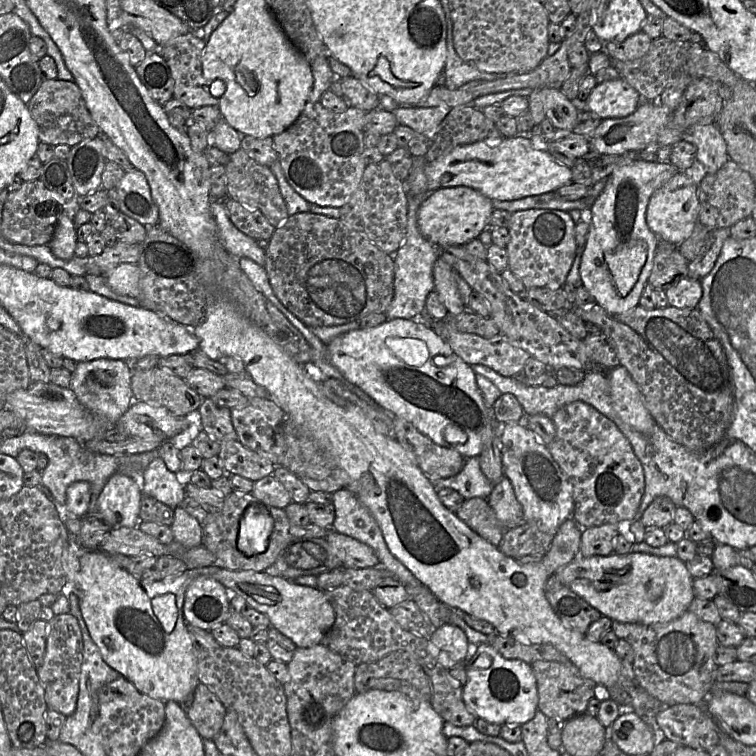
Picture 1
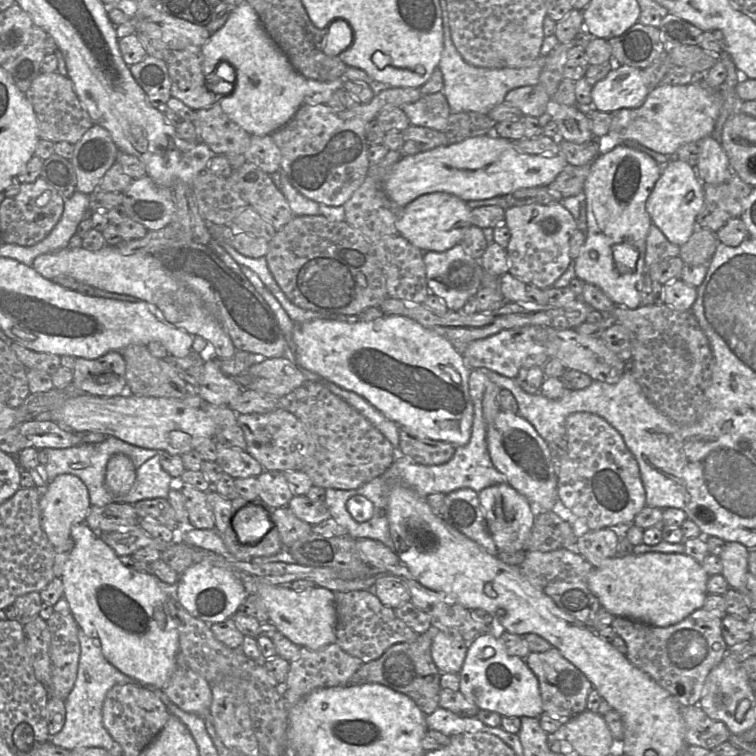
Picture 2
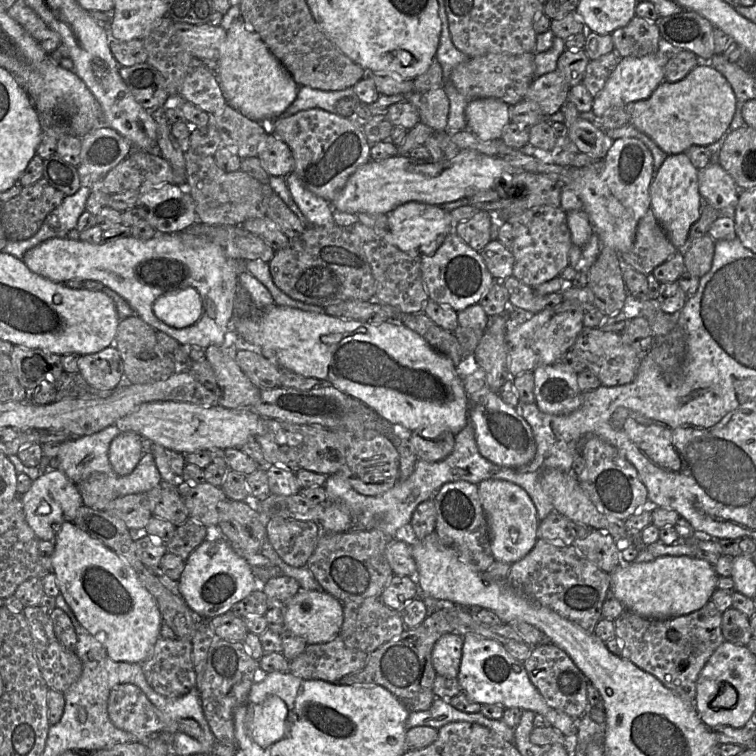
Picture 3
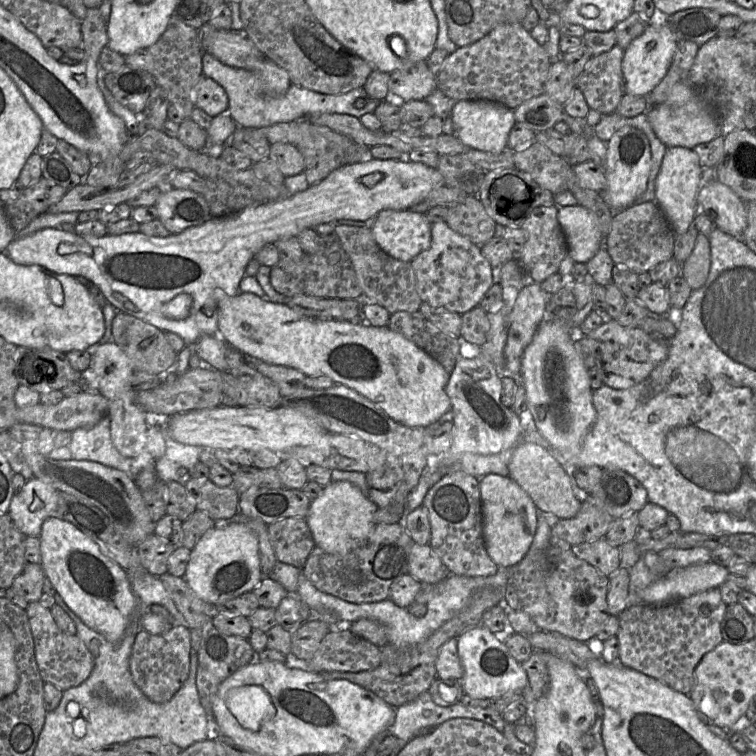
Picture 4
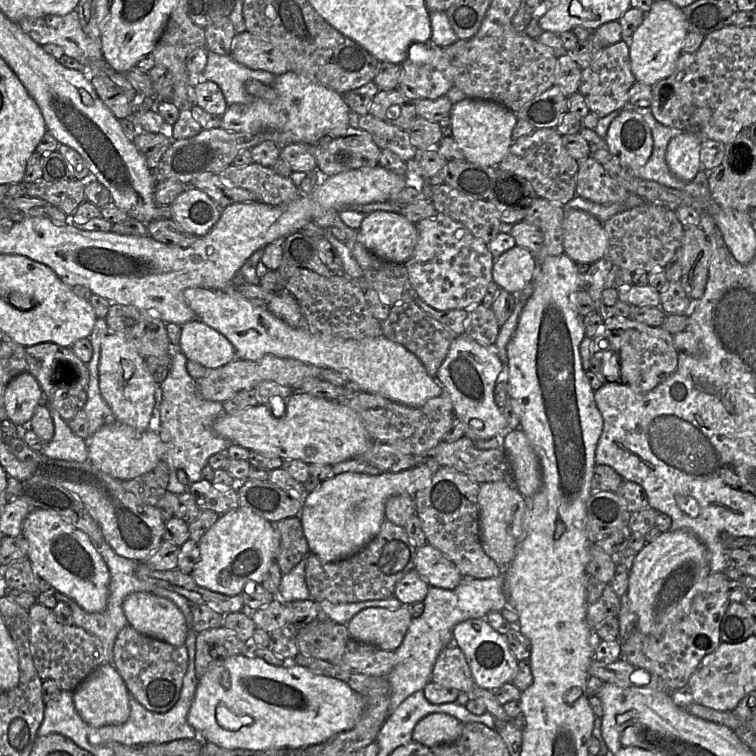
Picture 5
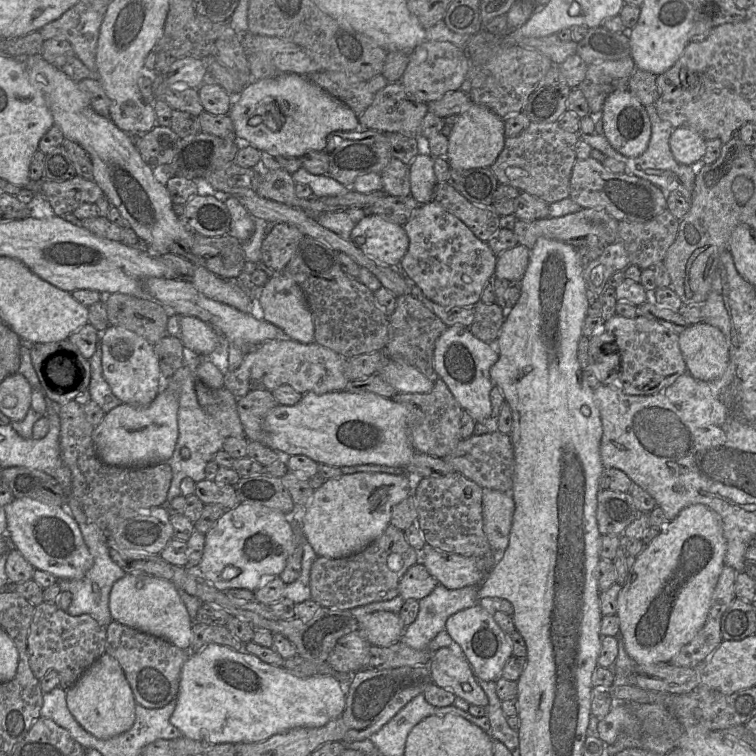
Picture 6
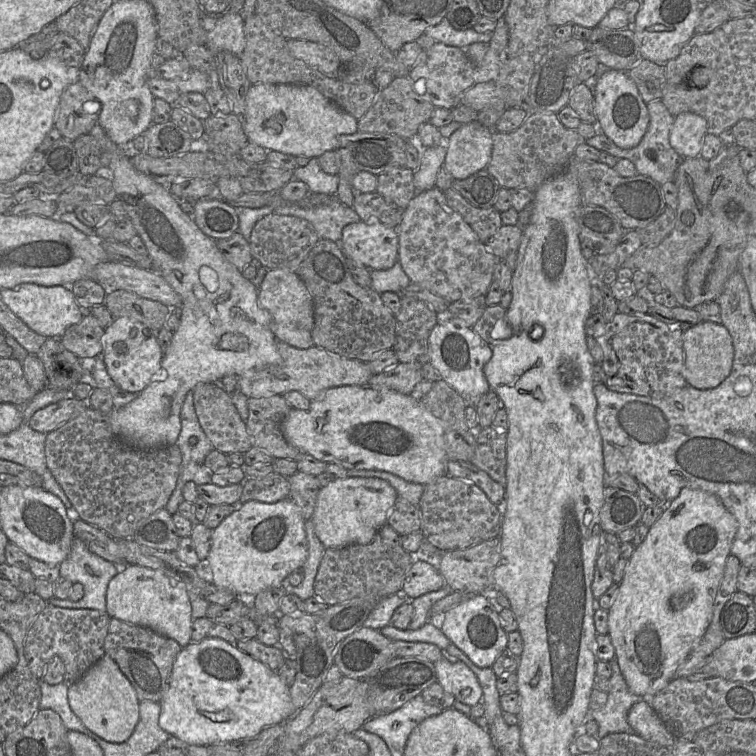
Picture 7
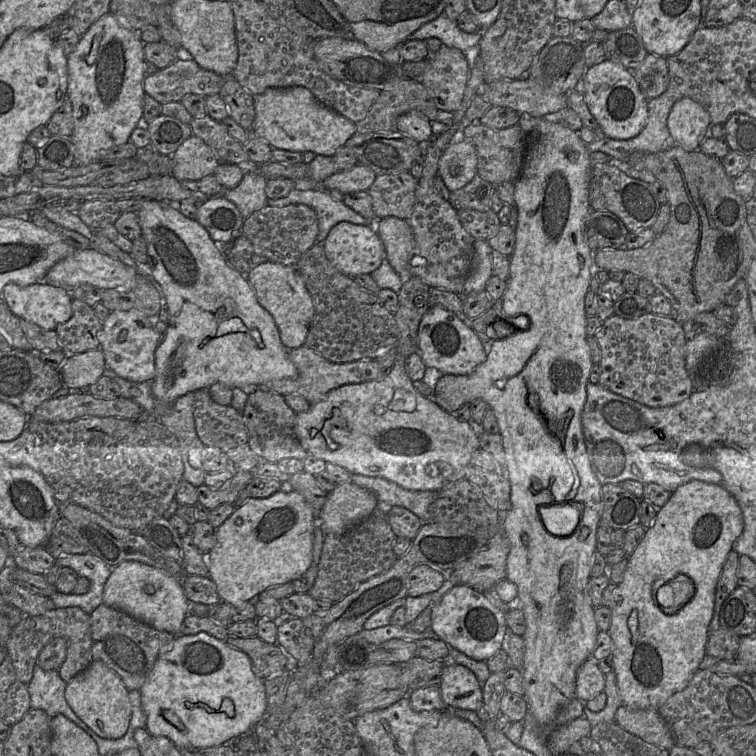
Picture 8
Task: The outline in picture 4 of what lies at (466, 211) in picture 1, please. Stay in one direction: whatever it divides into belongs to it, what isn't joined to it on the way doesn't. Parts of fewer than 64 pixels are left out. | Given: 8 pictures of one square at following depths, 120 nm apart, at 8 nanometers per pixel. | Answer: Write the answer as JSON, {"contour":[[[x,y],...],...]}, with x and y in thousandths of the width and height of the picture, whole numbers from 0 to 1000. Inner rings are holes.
{"contour":[[[507,278],[493,290],[491,306],[501,327],[517,340],[544,347],[570,324],[570,294],[562,283],[542,278]]]}

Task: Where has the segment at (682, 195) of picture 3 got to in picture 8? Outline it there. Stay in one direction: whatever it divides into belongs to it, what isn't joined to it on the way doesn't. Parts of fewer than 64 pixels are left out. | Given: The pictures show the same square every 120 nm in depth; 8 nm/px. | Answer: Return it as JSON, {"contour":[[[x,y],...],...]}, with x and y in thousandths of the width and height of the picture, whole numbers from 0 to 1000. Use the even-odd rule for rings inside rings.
{"contour":[[[914,130],[896,132],[885,149],[882,168],[893,192],[919,200],[938,179],[940,157],[934,144]]]}

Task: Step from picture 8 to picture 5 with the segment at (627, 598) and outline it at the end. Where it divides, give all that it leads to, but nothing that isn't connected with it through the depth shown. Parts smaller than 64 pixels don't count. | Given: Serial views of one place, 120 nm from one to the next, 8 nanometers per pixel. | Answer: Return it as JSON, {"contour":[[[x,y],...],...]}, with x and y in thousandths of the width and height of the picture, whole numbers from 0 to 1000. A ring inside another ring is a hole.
{"contour":[[[909,701],[880,702],[873,706],[865,716],[854,718],[853,722],[841,733],[836,751],[832,753],[832,767],[829,790],[832,804],[841,812],[841,831],[849,839],[868,839],[899,821],[913,807],[918,788],[934,776],[934,765],[939,759],[938,735],[930,718],[914,704]]]}

